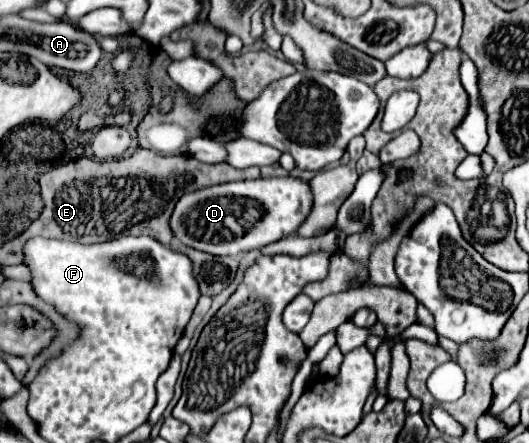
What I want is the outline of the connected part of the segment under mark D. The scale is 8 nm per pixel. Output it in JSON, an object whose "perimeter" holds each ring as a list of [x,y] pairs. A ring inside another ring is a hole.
{"perimeter":[[[294,177],[234,181],[184,193],[170,215],[170,227],[174,237],[192,249],[210,255],[238,255],[294,233],[308,215],[310,203],[308,183]]]}

